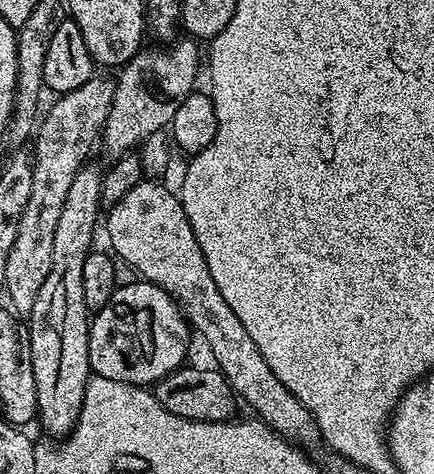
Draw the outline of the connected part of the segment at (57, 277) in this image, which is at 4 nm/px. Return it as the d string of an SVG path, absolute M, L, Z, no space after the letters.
M84 165L76 173L76 178L72 180L72 185L68 189L68 197L64 197L64 210L60 213L60 221L56 225L56 233L52 240L52 265L48 269L48 277L44 277L44 285L40 285L40 293L36 293L36 301L32 305L32 309L28 312L28 330L29 339L32 349L32 373L36 373L36 401L38 402L38 414L36 416L37 422L42 422L42 427L47 431L47 436L50 437L65 437L69 435L71 427L76 425L76 421L80 417L80 409L84 405L84 389L86 382L92 378L92 368L90 365L90 324L92 322L91 312L88 310L86 302L84 301L84 284L80 280L84 277L84 257L88 257L88 253L95 246L94 230L99 230L100 215L98 219L98 210L103 210L104 204L102 202L102 176L104 174L103 168L90 167L91 165Z

